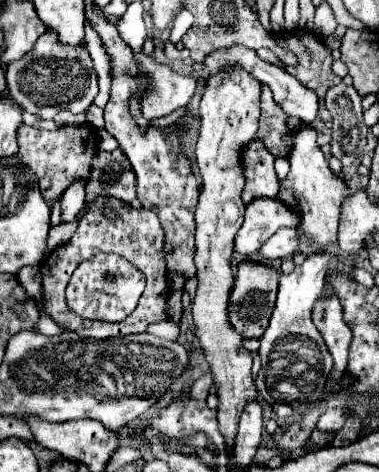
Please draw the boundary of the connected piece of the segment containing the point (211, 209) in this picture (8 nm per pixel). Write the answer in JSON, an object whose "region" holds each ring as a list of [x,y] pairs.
{"region":[[[242,68],[208,78],[208,86],[200,100],[200,140],[196,142],[196,162],[202,174],[202,194],[196,208],[196,278],[198,290],[192,302],[192,316],[196,324],[198,344],[210,364],[218,396],[218,428],[224,434],[226,452],[232,456],[232,440],[244,406],[256,398],[252,382],[252,356],[240,348],[242,336],[232,330],[228,322],[228,298],[234,284],[230,256],[232,244],[244,218],[244,202],[240,198],[244,188],[242,150],[252,142],[258,130],[262,84]]]}

